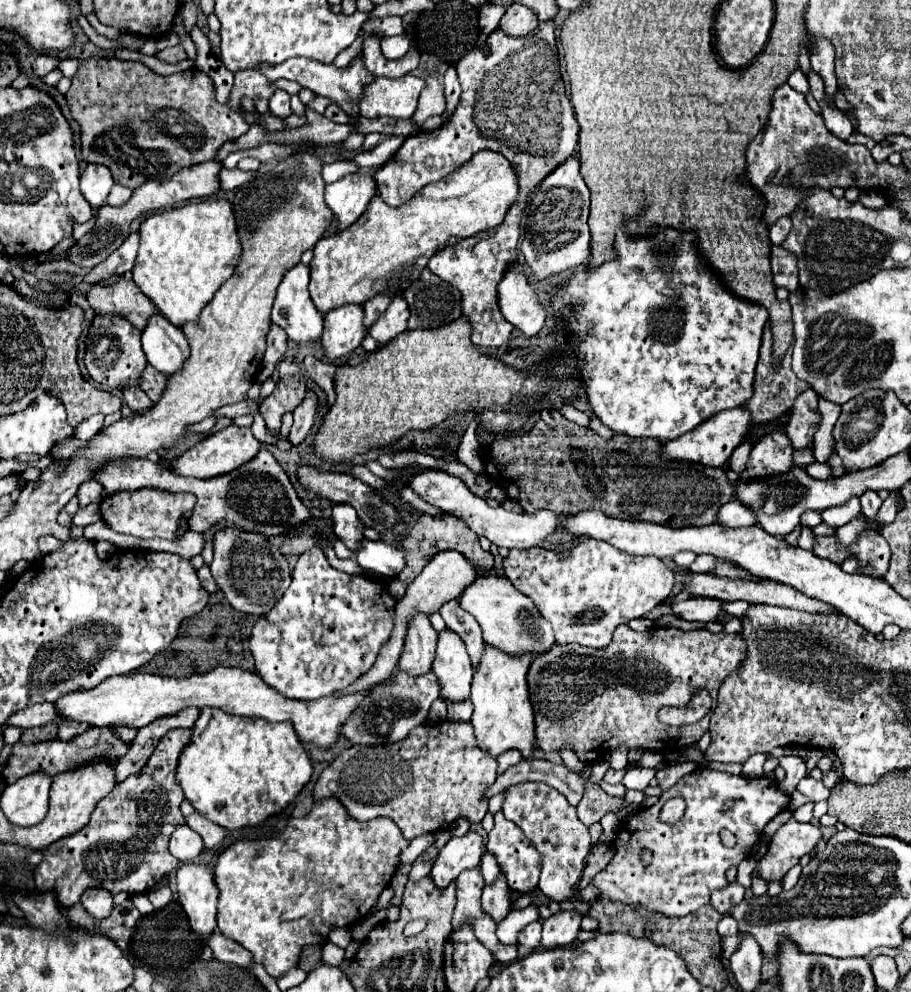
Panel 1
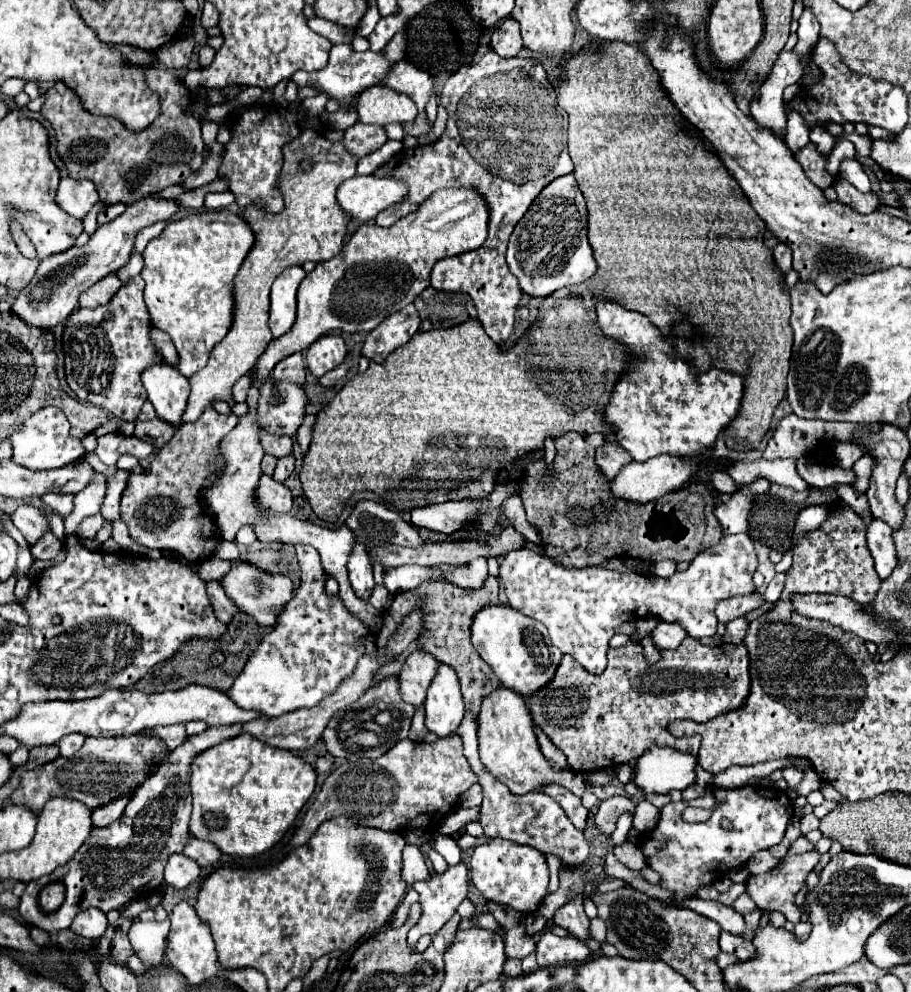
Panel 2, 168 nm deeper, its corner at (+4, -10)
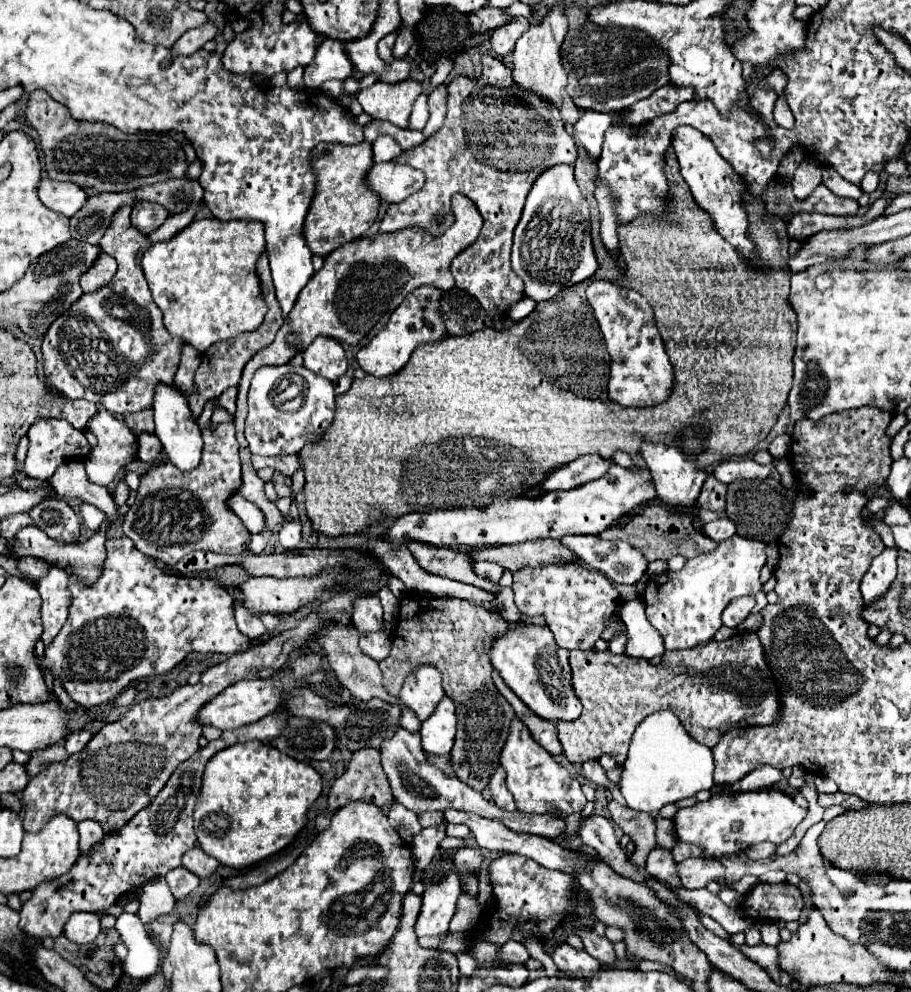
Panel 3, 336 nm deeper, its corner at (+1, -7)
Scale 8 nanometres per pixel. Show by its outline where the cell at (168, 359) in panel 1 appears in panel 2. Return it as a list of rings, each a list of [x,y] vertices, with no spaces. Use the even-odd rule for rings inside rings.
[[[155,364],[143,372],[143,386],[147,398],[155,408],[157,418],[169,422],[171,426],[181,426],[183,412],[189,398],[189,382],[179,374],[177,368],[169,364]]]

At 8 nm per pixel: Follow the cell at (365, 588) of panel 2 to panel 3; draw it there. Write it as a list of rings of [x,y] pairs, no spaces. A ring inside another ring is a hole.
[[[362,593],[354,599],[354,627],[360,631],[378,631],[382,627],[382,605],[376,593]]]

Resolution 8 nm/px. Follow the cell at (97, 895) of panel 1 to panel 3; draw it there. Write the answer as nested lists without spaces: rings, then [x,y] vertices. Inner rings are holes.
[[[78,911],[74,913],[66,927],[64,927],[64,933],[68,939],[72,939],[74,943],[90,943],[98,937],[98,933],[102,931],[100,927],[100,915],[98,913],[88,913],[88,911]]]

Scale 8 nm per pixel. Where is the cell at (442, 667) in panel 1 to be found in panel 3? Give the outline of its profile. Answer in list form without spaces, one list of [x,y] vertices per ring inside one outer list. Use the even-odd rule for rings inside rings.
[[[448,695],[442,697],[434,713],[422,723],[422,747],[426,753],[442,755],[450,753],[454,747],[454,735],[456,735],[456,701]]]

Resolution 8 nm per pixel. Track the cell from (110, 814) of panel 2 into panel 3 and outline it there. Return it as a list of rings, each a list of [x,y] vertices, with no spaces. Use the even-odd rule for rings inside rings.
[[[84,819],[78,823],[78,831],[80,831],[80,851],[86,853],[94,843],[98,843],[98,839],[102,839],[104,829],[102,823],[92,821],[92,819]]]

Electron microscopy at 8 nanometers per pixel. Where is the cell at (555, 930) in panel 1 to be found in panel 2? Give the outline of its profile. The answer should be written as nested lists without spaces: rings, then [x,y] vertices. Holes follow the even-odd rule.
[[[551,930],[543,932],[537,942],[537,962],[541,968],[559,966],[569,962],[585,962],[589,960],[591,950],[587,944],[575,938],[559,938]]]

